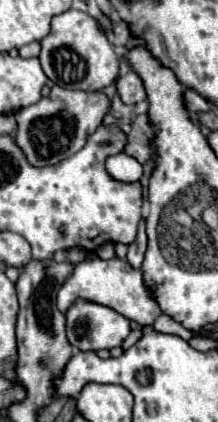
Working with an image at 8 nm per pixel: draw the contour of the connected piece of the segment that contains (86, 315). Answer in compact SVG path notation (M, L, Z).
M73 303L65 317L69 343L81 351L121 347L131 331L129 319L97 303Z

